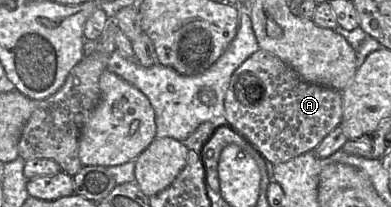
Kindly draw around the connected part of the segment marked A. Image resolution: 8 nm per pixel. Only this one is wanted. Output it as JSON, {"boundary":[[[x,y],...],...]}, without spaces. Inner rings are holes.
{"boundary":[[[258,49],[258,51],[248,57],[231,75],[229,86],[224,98],[224,108],[224,120],[245,134],[256,146],[258,146],[267,160],[269,160],[273,165],[286,162],[296,156],[314,150],[328,133],[330,133],[335,127],[339,126],[343,112],[341,91],[304,81],[289,65],[272,53],[262,49]]]}

